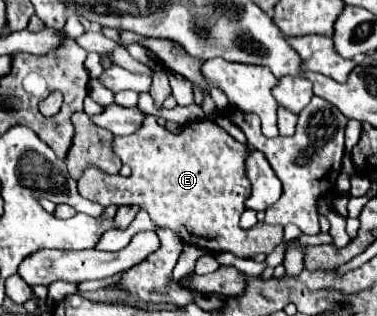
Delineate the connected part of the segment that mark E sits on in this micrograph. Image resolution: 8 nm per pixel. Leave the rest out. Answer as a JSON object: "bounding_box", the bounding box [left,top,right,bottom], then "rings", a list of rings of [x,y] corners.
{"bounding_box":[79,115,283,259],"rings":[[[145,115],[141,127],[127,137],[113,139],[115,155],[131,167],[131,175],[109,175],[95,165],[89,165],[83,175],[79,177],[79,193],[95,203],[101,205],[139,205],[143,211],[149,213],[151,221],[157,227],[167,227],[175,231],[179,237],[189,239],[183,243],[199,245],[211,253],[229,251],[235,257],[251,259],[257,253],[273,253],[283,241],[283,227],[257,223],[251,229],[239,227],[239,215],[245,211],[245,201],[251,195],[251,183],[245,175],[245,155],[247,147],[233,139],[223,127],[219,127],[211,119],[187,123],[181,133],[171,133],[165,125],[157,123],[155,115]]]}

